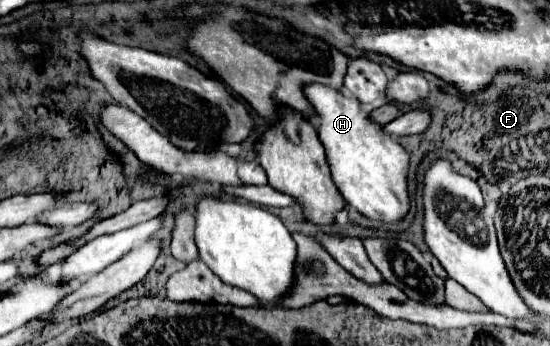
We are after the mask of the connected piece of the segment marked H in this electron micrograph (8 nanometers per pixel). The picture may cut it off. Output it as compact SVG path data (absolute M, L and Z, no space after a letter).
M307 83L303 87L305 99L315 111L317 133L325 147L325 157L333 175L333 181L343 199L359 213L377 221L399 221L409 211L407 195L407 167L409 155L395 143L383 125L375 123L359 105L359 101L347 97L343 91L321 83Z

